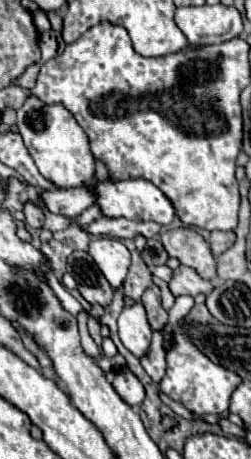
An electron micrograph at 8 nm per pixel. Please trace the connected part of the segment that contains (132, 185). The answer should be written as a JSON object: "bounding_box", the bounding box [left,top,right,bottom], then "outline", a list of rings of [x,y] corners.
{"bounding_box":[96,180,176,224],"outline":[[[112,180],[112,182],[96,182],[96,192],[98,192],[98,206],[104,216],[108,218],[128,218],[132,222],[148,222],[154,220],[158,224],[170,224],[176,216],[172,202],[148,180]]]}

